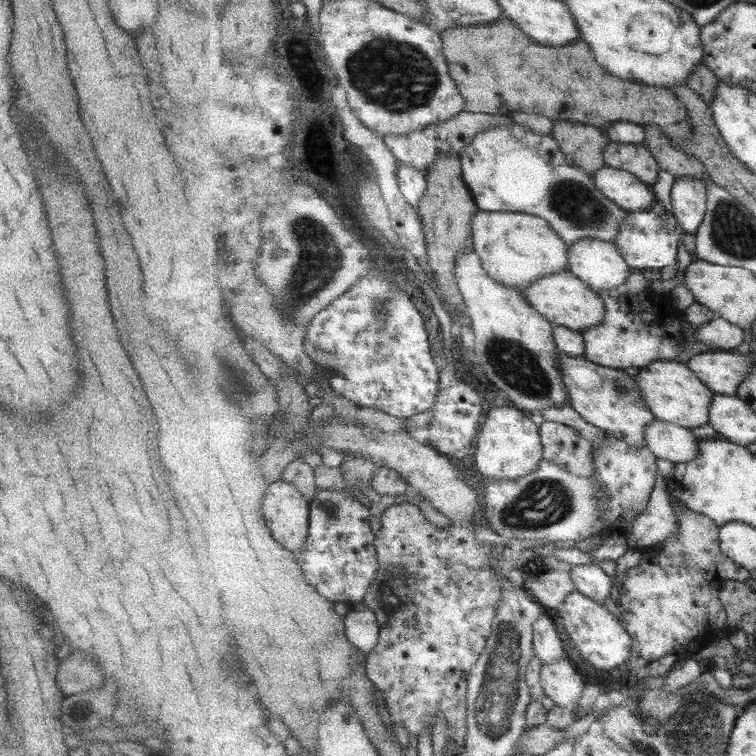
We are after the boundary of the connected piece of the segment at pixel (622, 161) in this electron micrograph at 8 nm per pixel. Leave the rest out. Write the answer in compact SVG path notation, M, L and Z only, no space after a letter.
M610 142L606 147L604 159L607 166L631 172L645 184L657 182L662 168L645 143Z

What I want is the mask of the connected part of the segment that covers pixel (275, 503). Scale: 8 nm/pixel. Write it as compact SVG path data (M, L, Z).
M285 480L271 483L263 510L272 535L294 554L304 549L310 529L310 500Z

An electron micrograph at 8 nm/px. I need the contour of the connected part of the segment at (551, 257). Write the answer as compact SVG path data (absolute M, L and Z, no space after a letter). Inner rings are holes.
M479 209L473 217L472 227L474 250L482 258L485 270L507 286L524 292L533 281L545 275L569 271L569 246L544 218Z

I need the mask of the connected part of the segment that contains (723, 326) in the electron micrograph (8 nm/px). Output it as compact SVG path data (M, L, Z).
M717 317L704 324L698 330L697 342L701 342L713 350L742 349L745 344L744 328L729 322L727 319Z

